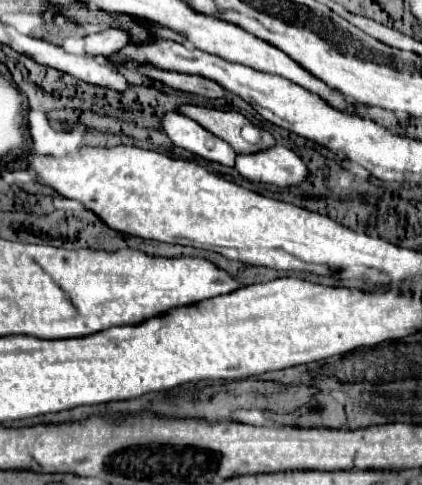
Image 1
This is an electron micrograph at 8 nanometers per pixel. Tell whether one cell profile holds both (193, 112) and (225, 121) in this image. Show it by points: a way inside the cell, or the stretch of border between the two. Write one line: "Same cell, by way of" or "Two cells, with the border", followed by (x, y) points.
Same cell, by way of (220, 126)

